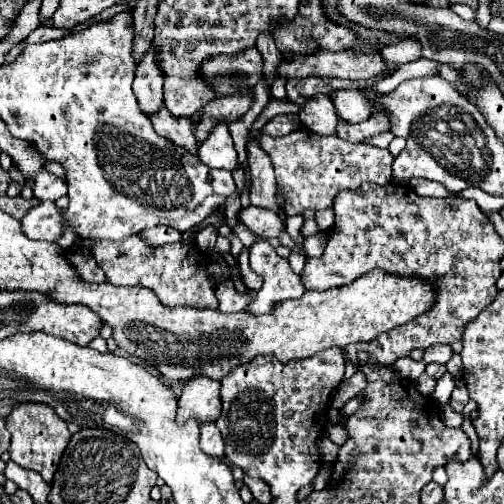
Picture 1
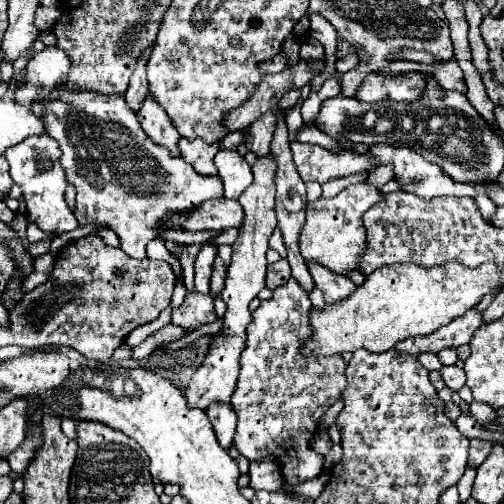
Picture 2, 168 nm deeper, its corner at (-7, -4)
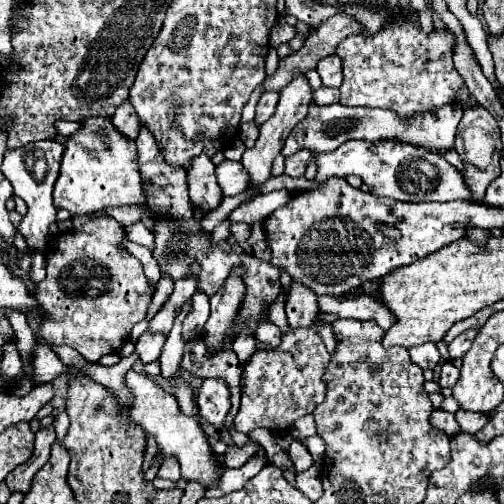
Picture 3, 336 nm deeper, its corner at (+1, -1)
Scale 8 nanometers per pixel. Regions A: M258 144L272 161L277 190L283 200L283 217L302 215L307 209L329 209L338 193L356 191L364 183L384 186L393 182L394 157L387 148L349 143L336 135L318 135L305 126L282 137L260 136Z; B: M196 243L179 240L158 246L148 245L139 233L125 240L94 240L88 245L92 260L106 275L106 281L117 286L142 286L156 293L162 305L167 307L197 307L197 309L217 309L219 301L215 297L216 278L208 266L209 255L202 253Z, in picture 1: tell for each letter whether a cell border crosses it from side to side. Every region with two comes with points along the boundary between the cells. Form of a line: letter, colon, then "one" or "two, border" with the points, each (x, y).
A: one
B: one

